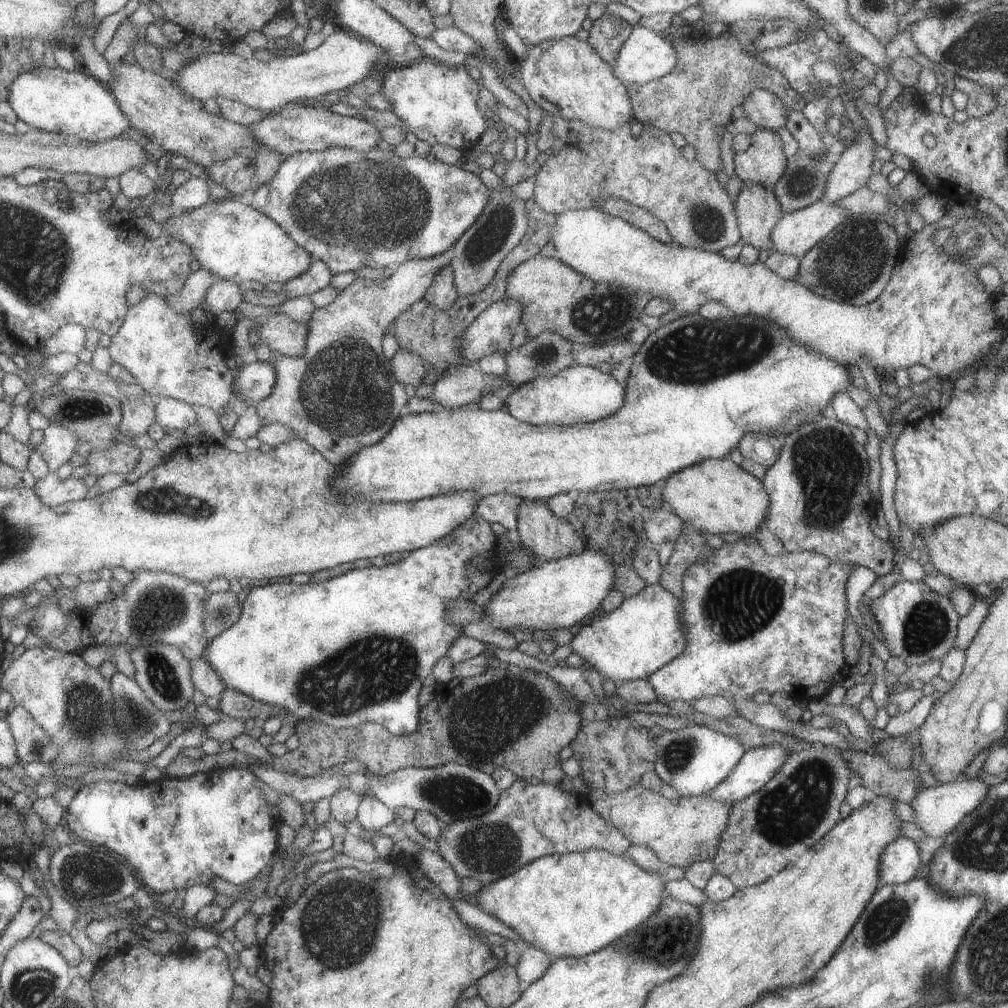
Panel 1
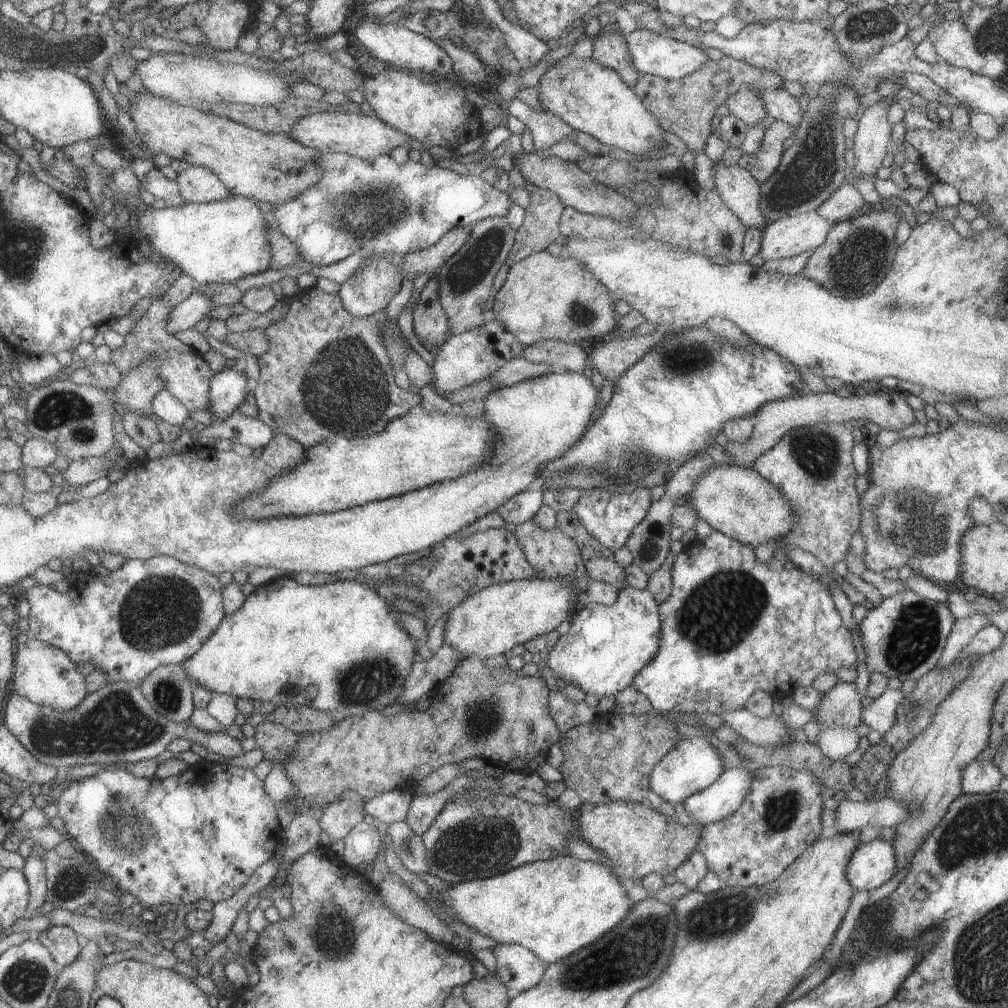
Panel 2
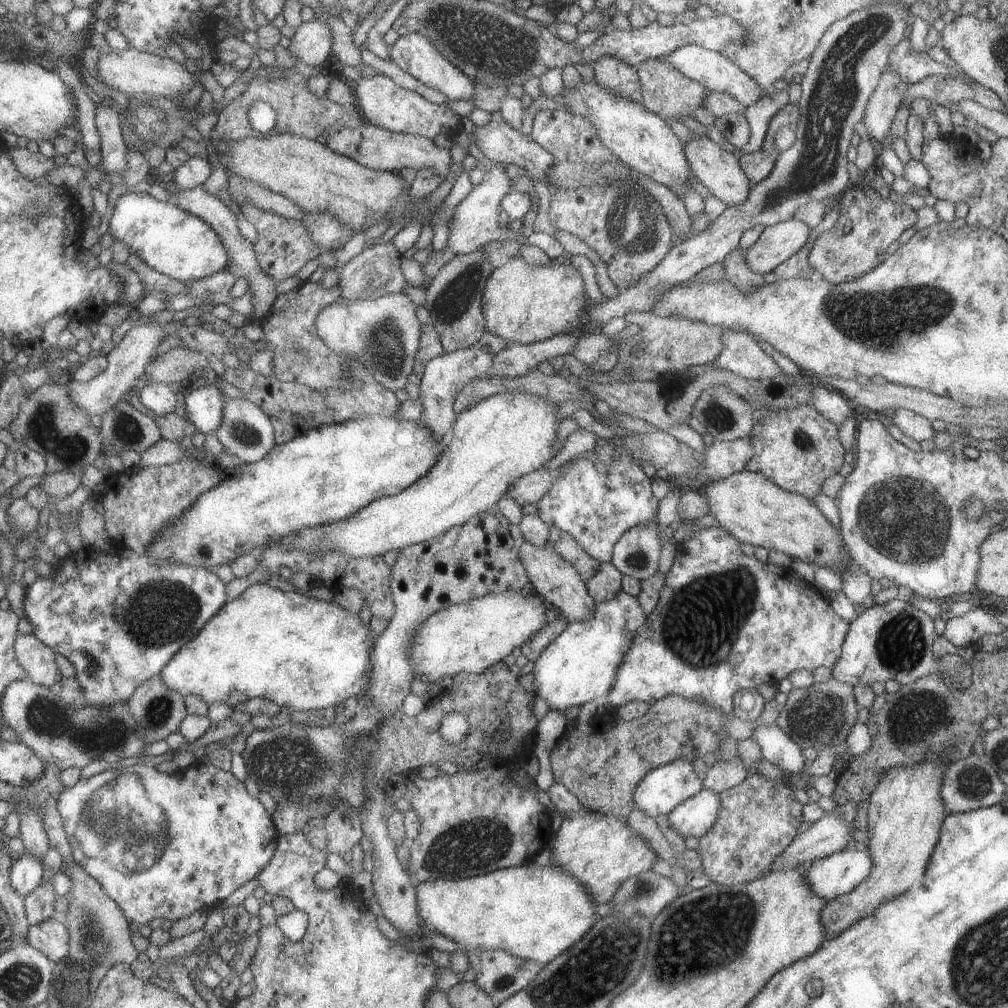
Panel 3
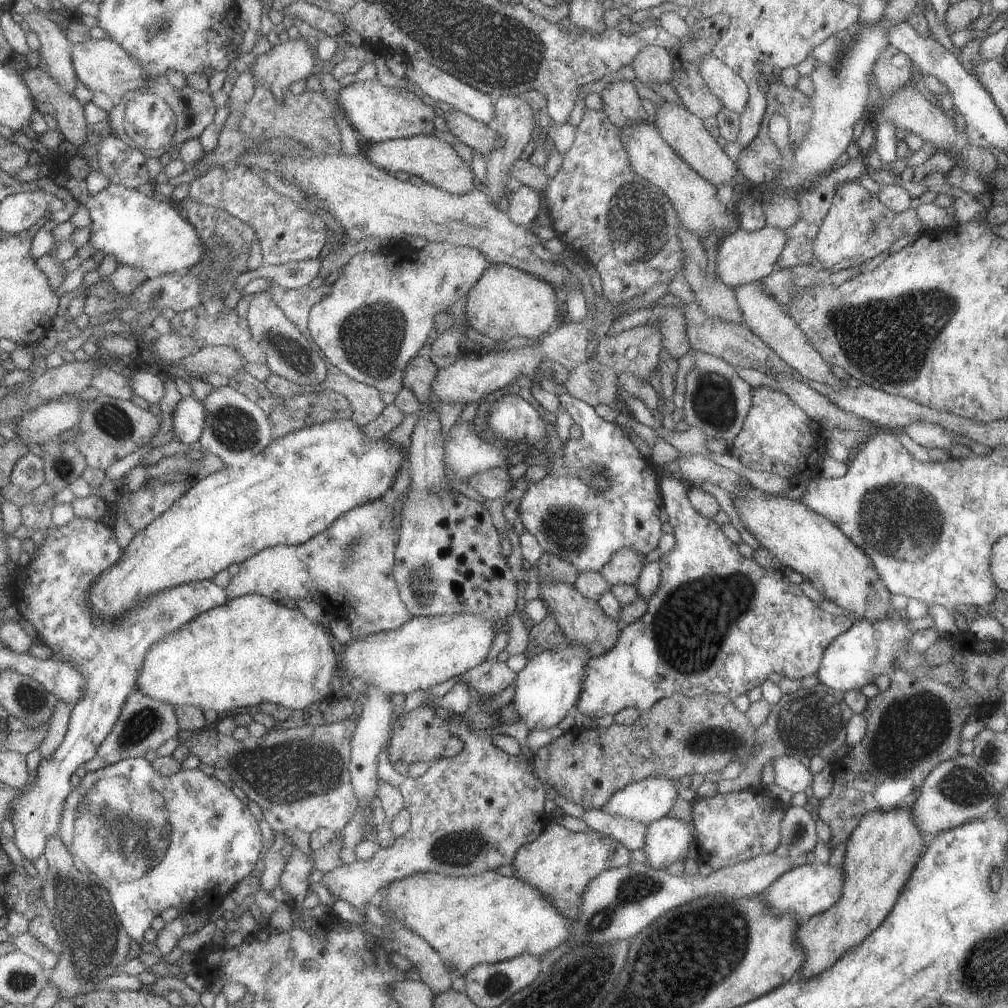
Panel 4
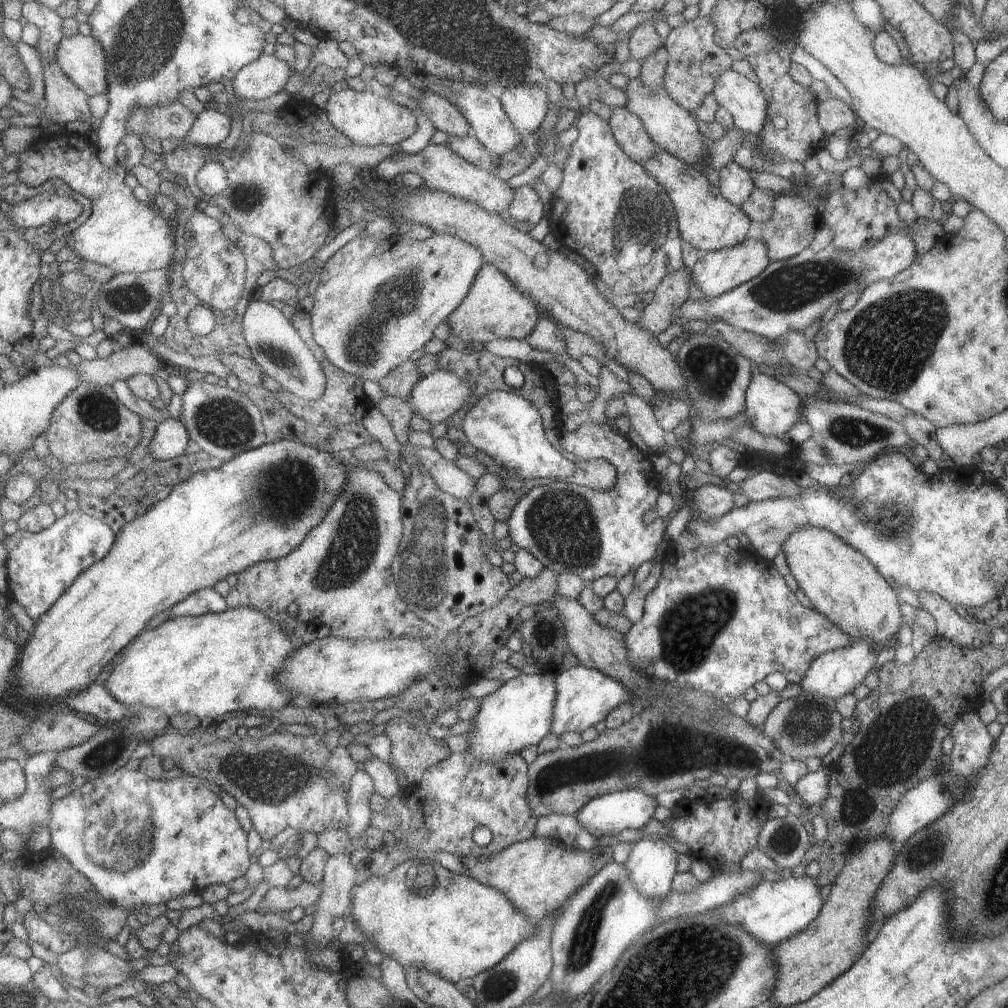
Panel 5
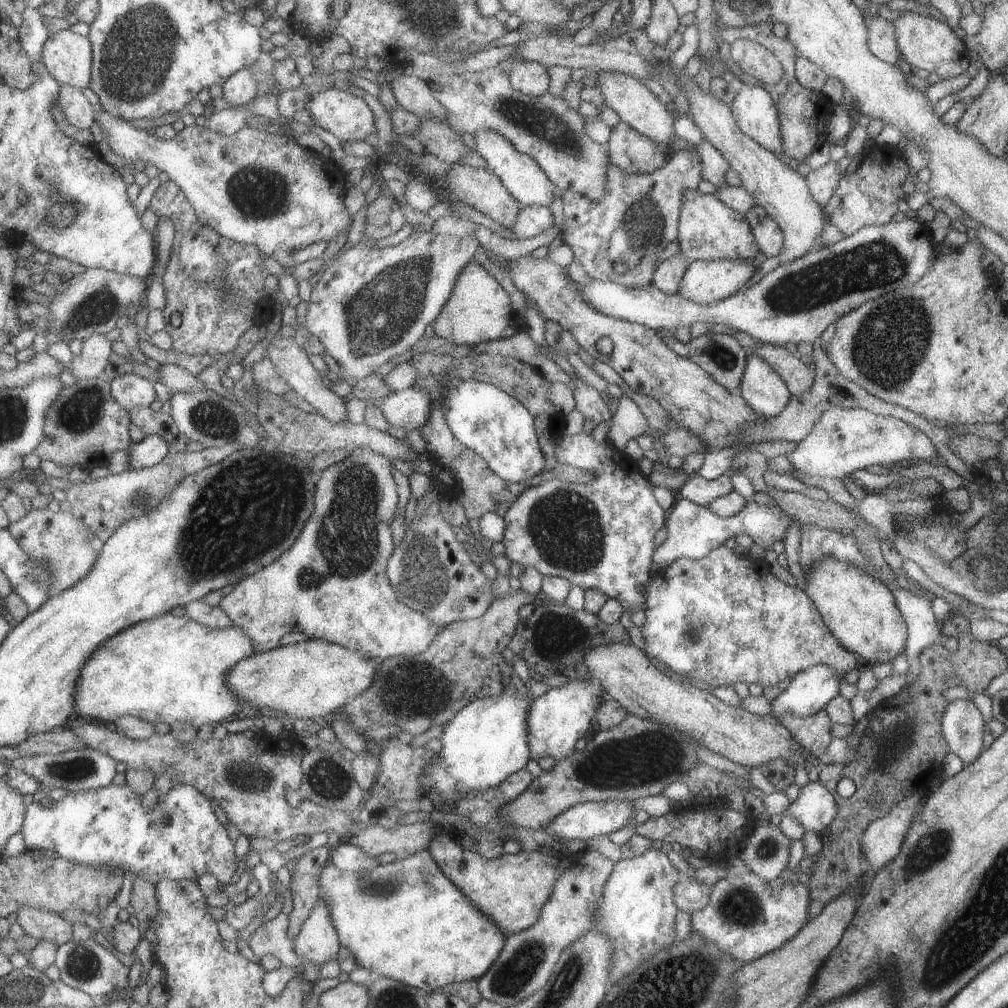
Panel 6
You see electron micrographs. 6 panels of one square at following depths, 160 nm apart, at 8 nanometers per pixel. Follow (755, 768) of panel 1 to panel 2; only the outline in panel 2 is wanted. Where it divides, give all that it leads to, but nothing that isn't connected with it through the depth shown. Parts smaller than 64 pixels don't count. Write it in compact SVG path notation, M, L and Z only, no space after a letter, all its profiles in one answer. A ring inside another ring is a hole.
M729 768L700 792L691 794L683 803L683 810L691 820L704 826L731 816L743 802L745 792L753 780L753 771L747 768Z

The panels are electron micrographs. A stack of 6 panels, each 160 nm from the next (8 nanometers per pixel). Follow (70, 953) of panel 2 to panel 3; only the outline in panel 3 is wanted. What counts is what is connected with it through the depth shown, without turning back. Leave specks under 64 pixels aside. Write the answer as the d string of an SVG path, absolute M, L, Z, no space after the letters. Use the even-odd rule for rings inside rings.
M60 916L31 926L28 938L30 945L47 954L54 964L69 956L71 936Z

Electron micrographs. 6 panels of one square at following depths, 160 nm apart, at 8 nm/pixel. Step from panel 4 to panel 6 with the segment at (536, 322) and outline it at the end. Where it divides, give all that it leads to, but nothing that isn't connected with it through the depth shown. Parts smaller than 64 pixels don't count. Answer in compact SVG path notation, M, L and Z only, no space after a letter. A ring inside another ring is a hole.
M469 261L456 274L452 291L449 293L444 307L441 307L431 326L433 327L435 337L449 341L457 346L463 345L464 347L489 342L490 340L504 339L526 328L523 314L514 306L510 295L475 261Z

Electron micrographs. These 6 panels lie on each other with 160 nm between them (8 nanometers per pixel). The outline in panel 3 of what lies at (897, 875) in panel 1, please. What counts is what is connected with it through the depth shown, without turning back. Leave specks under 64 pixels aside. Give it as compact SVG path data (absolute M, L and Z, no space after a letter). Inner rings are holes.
M865 846L855 849L842 849L830 856L813 860L803 876L809 890L831 901L837 896L847 895L871 872L871 858Z

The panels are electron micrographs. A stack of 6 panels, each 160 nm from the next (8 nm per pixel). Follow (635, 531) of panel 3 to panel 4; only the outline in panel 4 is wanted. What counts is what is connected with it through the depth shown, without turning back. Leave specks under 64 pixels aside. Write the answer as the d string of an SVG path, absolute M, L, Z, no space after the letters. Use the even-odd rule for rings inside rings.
M621 549L600 569L600 578L609 586L632 585L644 565L644 556L630 549Z

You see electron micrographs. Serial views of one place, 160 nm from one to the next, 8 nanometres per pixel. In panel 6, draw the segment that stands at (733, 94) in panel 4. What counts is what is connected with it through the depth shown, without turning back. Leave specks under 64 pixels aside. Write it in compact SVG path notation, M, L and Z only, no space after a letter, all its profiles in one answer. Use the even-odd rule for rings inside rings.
M736 83L736 90L734 99L730 102L730 113L735 119L737 126L741 132L752 138L759 146L773 154L781 154L782 152L782 138L780 131L780 124L777 116L777 109L774 100L761 87L750 87Z

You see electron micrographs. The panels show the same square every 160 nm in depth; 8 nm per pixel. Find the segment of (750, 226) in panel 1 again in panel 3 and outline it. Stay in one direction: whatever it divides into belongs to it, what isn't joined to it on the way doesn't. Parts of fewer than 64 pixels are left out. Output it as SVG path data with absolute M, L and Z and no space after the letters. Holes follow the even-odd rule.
M693 133L689 136L689 140L683 144L683 153L685 154L688 168L693 176L698 179L698 182L707 188L709 194L713 195L715 199L719 199L727 207L737 206L739 202L743 202L747 198L750 181L741 170L738 159L735 158L735 153L721 150L707 136L696 136Z

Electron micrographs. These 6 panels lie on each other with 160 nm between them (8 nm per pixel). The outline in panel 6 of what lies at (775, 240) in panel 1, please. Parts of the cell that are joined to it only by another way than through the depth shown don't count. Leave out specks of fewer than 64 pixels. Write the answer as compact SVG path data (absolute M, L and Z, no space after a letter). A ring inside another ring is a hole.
M759 252L750 261L732 261L729 259L691 261L680 278L675 293L700 305L716 303L722 298L734 295L739 289L743 288L755 268L759 267L766 257Z

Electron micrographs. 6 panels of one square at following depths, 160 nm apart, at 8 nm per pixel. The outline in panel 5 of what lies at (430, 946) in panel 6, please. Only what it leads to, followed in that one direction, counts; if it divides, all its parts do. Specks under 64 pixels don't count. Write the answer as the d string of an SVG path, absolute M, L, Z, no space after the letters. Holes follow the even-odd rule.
M425 856L421 861L427 866L427 872L433 882L429 884L431 890L417 893L410 886L405 886L407 869L417 868L420 858L405 860L394 866L389 872L371 876L365 880L358 880L351 888L351 916L367 940L366 947L373 945L384 956L397 960L401 967L417 966L439 978L453 984L462 979L472 979L475 974L492 968L498 964L521 940L529 938L535 932L537 923L531 922L525 912L513 908L513 904L495 888L485 886L473 878L462 874L452 874L442 868L436 860L429 860Z

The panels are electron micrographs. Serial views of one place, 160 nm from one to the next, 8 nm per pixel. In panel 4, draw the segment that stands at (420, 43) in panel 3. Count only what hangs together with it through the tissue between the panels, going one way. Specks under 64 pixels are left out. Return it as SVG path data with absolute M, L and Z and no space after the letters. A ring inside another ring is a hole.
M419 58L405 62L405 66L404 76L433 101L447 103L477 122L491 125L493 103L489 96Z

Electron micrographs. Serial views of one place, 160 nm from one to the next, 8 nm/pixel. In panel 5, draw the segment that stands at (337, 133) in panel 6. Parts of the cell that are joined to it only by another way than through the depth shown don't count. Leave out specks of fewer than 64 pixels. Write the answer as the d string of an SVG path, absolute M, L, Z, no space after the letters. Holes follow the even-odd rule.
M347 88L341 92L332 91L328 102L325 102L324 112L335 130L347 136L353 144L362 146L398 145L415 132L417 122L413 112L397 104L390 98L379 98L366 88L363 92L356 92Z

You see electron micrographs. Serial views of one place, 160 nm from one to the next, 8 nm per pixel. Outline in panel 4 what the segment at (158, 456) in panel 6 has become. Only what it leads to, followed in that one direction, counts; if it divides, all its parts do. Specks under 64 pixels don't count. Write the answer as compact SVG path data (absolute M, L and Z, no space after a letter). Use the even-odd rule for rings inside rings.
M195 396L182 398L173 411L174 439L185 445L200 443L204 435L207 408L205 402Z

